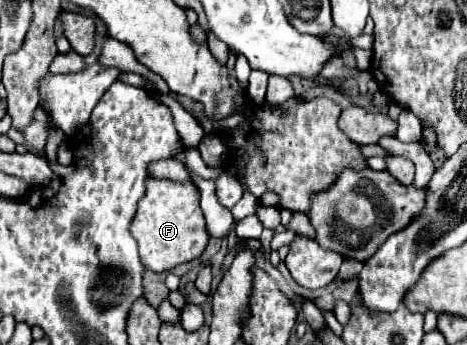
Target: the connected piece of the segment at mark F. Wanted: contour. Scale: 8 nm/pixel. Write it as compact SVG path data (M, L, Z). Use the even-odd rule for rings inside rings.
M150 179L146 195L138 203L130 233L138 243L142 265L154 273L168 273L176 265L200 259L208 245L208 231L200 209L198 187L172 179Z

